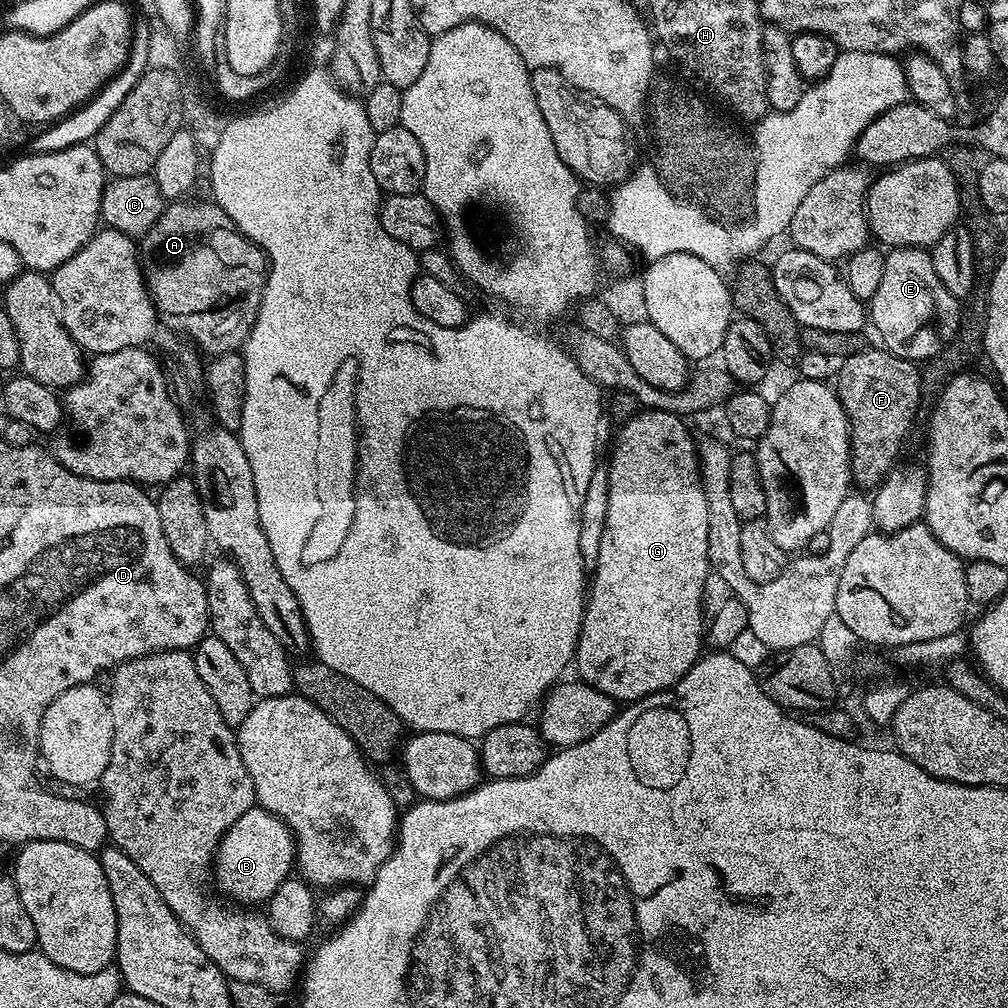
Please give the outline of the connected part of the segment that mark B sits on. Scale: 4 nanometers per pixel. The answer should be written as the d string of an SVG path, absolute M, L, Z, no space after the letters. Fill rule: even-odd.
M253 806L238 818L238 822L234 822L234 826L230 826L222 838L214 861L214 884L237 905L260 906L271 898L284 880L293 875L295 862L296 839L286 822L262 807Z

